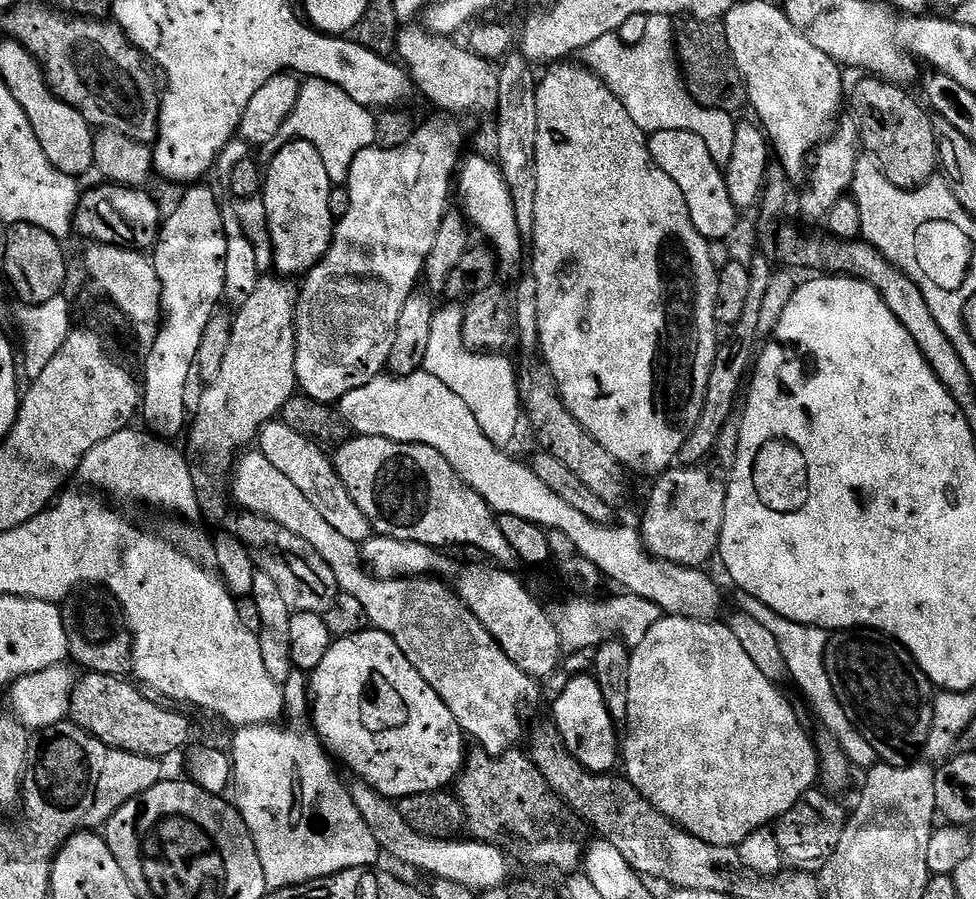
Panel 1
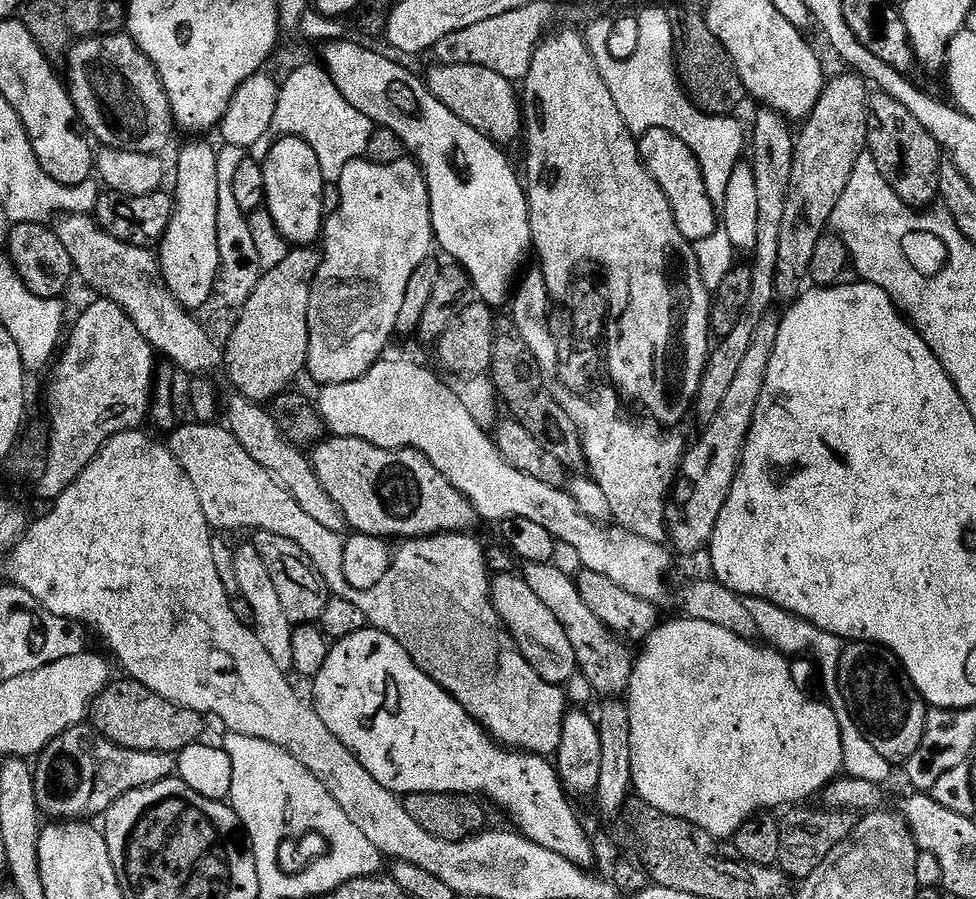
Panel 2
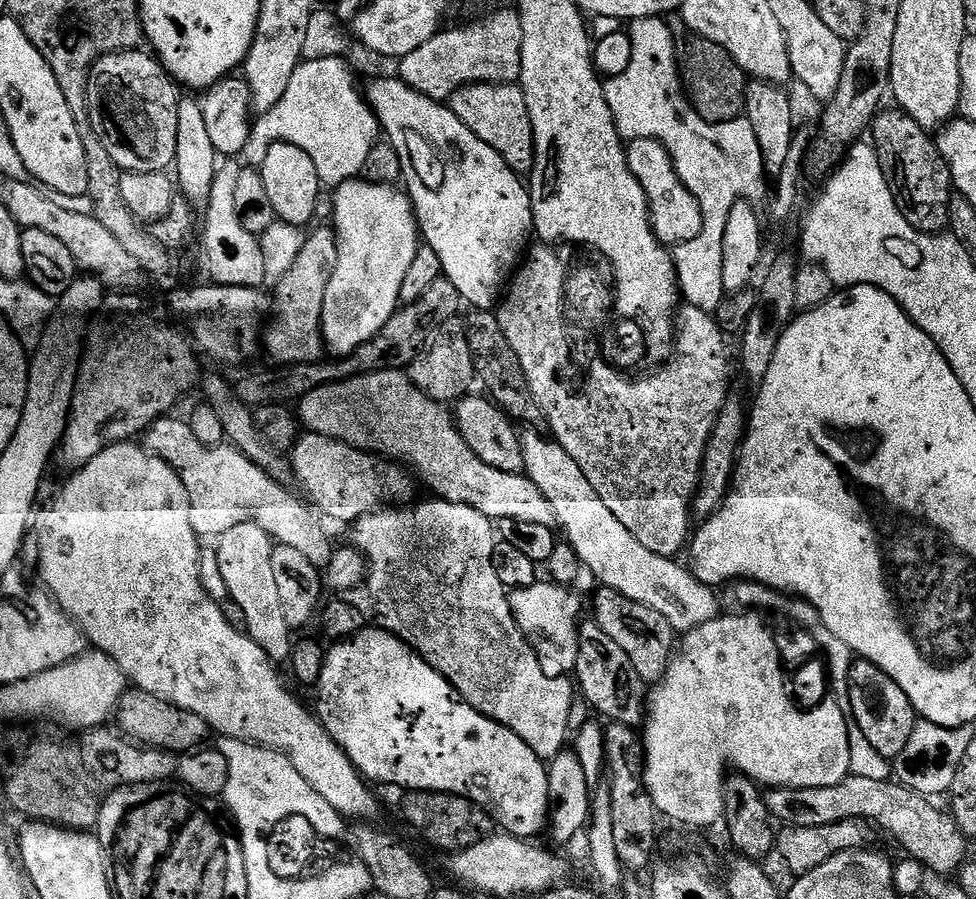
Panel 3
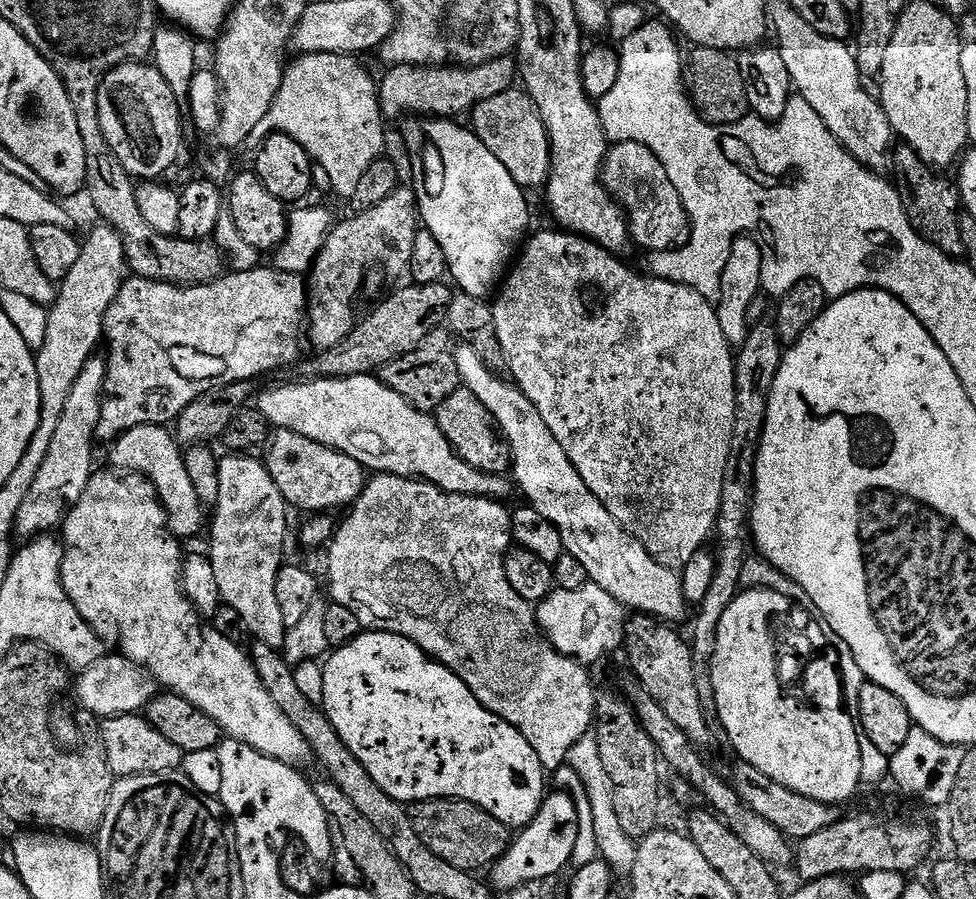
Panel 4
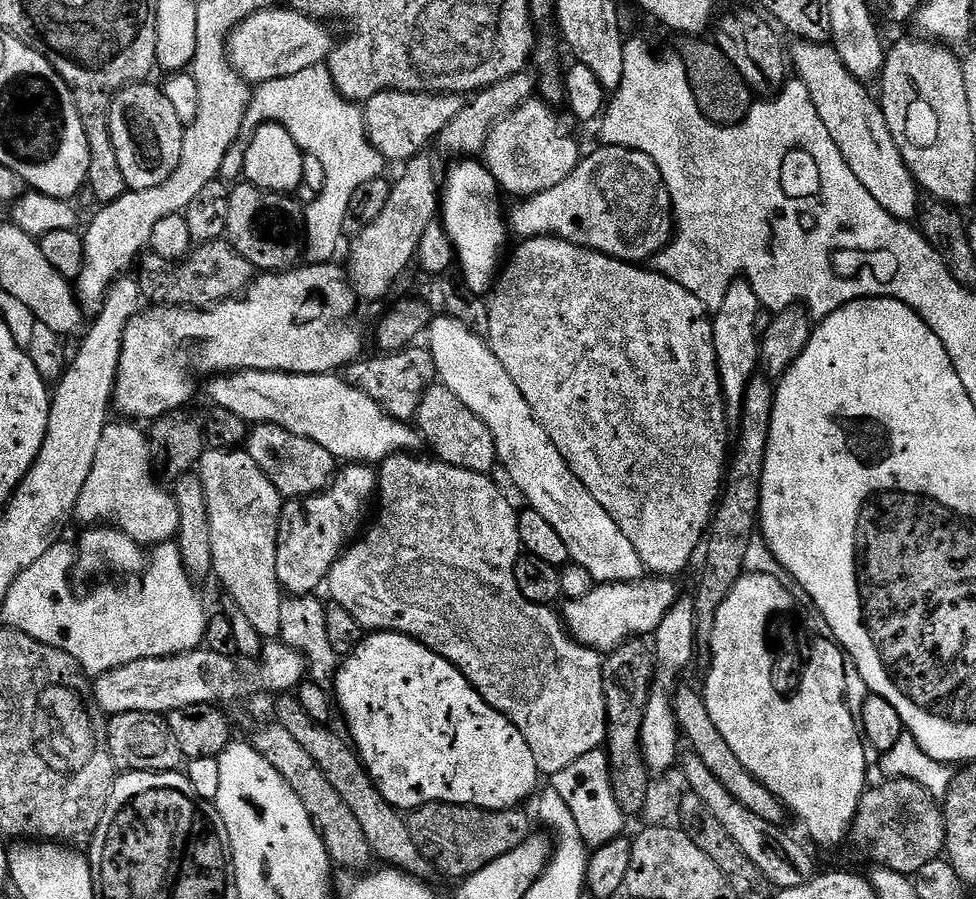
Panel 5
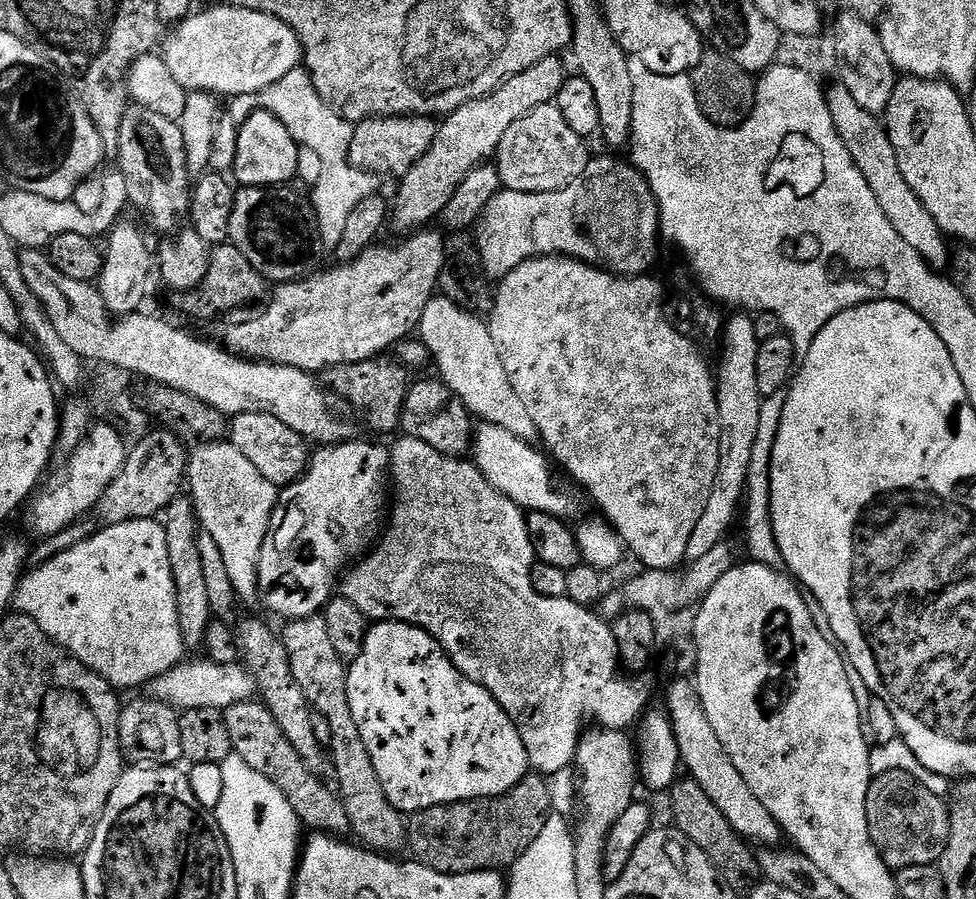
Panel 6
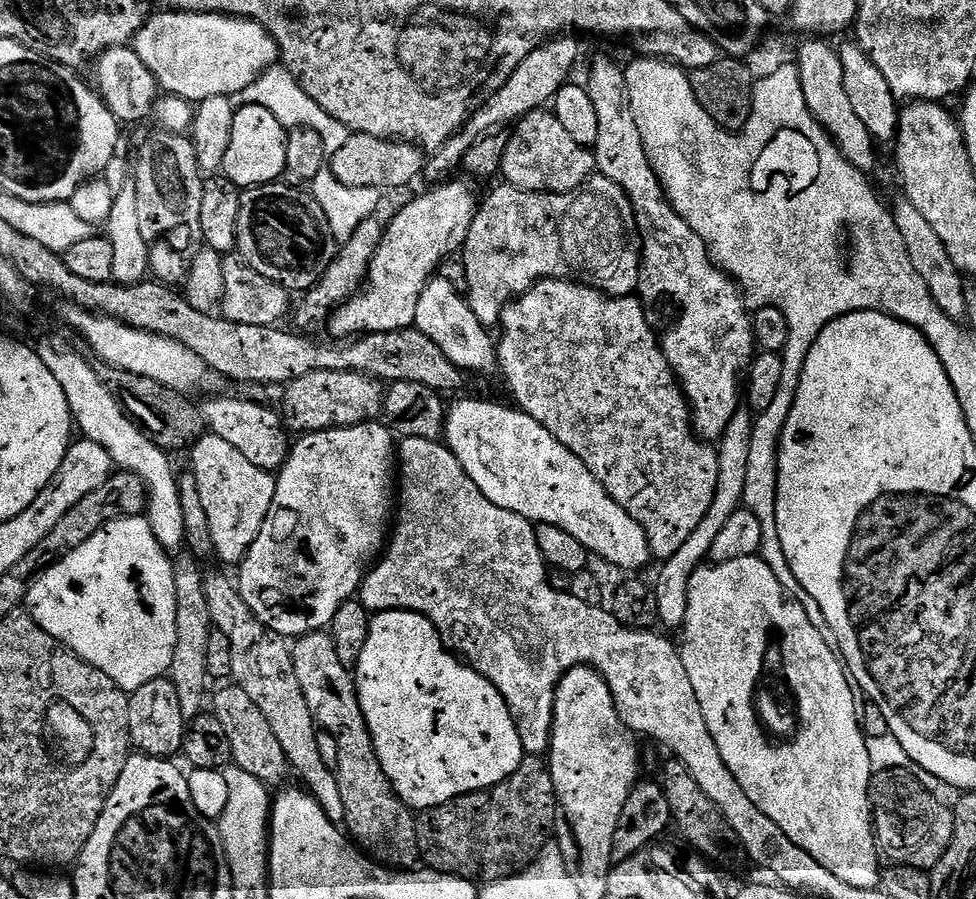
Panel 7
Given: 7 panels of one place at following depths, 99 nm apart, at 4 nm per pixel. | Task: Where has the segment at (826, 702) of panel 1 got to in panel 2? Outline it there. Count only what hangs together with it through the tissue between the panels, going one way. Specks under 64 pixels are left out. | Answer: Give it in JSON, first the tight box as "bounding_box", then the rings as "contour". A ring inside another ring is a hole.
{"bounding_box":[742,597,894,785],"contour":[[[743,597],[742,602],[746,610],[753,616],[759,637],[761,639],[763,637],[765,639],[763,641],[769,647],[787,656],[794,656],[794,654],[806,652],[811,648],[818,658],[823,676],[822,682],[826,692],[824,696],[834,710],[835,717],[838,718],[839,732],[842,734],[843,773],[866,782],[874,782],[879,785],[886,783],[885,781],[894,772],[894,766],[888,763],[882,754],[878,754],[878,750],[871,746],[862,732],[858,730],[857,723],[854,722],[849,708],[845,706],[845,699],[842,697],[838,686],[837,668],[844,645],[840,637],[814,626],[809,620],[802,619],[801,616],[796,616],[792,612],[784,611],[780,607],[774,606],[769,600]]]}

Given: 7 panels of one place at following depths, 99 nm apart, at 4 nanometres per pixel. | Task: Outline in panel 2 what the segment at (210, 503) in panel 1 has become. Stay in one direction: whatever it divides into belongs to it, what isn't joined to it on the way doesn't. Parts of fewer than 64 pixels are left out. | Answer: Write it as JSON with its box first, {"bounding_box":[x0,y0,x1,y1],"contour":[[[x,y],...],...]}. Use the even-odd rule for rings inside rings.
{"bounding_box":[222,246,322,402],"contour":[[[296,246],[289,251],[286,258],[282,258],[282,262],[278,262],[278,266],[274,266],[274,270],[264,272],[260,277],[260,281],[257,286],[254,287],[253,293],[250,294],[248,301],[244,304],[244,307],[239,310],[239,316],[237,318],[237,325],[234,328],[234,334],[230,337],[228,347],[223,349],[224,362],[222,365],[223,371],[228,371],[228,380],[233,384],[235,391],[239,395],[246,397],[250,402],[271,402],[278,396],[283,396],[285,392],[289,391],[293,387],[292,384],[296,380],[296,375],[299,372],[303,373],[308,366],[308,351],[310,350],[310,326],[308,325],[308,315],[310,314],[310,294],[312,293],[312,283],[314,278],[318,274],[320,269],[320,262],[322,256],[315,247],[312,246]]]}

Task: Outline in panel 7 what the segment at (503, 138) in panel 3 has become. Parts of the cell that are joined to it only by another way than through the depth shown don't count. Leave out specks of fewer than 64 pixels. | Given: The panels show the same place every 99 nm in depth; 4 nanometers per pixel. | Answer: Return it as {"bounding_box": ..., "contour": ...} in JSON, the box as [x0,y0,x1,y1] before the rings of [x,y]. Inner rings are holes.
{"bounding_box":[502,110,597,192],"contour":[[[537,110],[516,121],[504,151],[502,176],[524,192],[575,192],[597,171],[591,147],[574,142],[552,110]]]}

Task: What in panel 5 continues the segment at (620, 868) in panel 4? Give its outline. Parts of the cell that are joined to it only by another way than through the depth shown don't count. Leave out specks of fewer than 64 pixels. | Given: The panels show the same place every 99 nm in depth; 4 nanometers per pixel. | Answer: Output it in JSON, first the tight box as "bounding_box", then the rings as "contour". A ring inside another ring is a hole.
{"bounding_box":[550,748,628,847],"contour":[[[599,748],[576,758],[566,769],[560,770],[550,778],[550,786],[562,795],[570,807],[585,847],[608,845],[610,841],[625,833],[624,824],[628,820],[615,798],[610,760],[603,749]]]}

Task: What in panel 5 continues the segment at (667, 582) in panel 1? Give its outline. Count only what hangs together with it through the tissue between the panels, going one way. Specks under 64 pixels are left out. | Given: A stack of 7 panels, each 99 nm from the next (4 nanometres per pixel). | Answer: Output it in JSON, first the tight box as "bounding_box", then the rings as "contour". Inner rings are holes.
{"bounding_box":[208,372,422,466],"contour":[[[234,372],[220,374],[208,384],[208,396],[216,408],[225,408],[238,418],[256,424],[277,424],[302,438],[318,442],[340,462],[363,462],[369,466],[393,456],[395,452],[412,452],[421,447],[422,437],[411,423],[396,420],[382,405],[364,393],[362,388],[336,374],[327,376],[295,376],[289,372]]]}

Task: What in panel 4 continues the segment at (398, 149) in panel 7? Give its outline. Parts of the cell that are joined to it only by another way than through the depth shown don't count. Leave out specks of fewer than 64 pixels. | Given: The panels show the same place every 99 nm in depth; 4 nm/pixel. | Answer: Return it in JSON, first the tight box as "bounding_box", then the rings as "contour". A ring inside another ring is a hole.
{"bounding_box":[378,55,518,118],"contour":[[[511,55],[502,58],[494,58],[485,64],[475,64],[473,68],[463,66],[421,66],[419,64],[394,64],[387,69],[388,72],[378,84],[380,93],[380,110],[385,117],[392,116],[403,117],[405,114],[411,114],[416,118],[456,118],[459,112],[467,113],[476,107],[477,104],[486,102],[486,98],[494,98],[506,90],[514,87],[518,80],[518,64]]]}

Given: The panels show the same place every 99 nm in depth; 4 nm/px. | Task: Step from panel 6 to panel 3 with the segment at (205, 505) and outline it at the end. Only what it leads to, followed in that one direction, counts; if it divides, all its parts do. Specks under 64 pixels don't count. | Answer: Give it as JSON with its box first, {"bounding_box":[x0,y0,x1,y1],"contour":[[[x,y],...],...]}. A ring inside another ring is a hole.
{"bounding_box":[214,524,294,662],"contour":[[[239,524],[234,530],[218,537],[218,546],[214,551],[218,558],[218,567],[222,569],[222,579],[226,582],[228,596],[242,606],[246,613],[248,635],[274,662],[287,661],[294,647],[294,630],[286,622],[282,611],[282,601],[278,595],[278,586],[274,583],[274,558],[272,550],[274,541],[258,525]]]}

